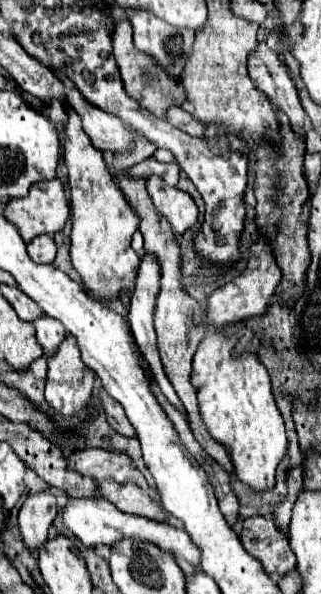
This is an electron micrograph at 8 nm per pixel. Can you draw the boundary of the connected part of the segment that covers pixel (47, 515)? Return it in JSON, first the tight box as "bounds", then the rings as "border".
{"bounds":[19,488,57,548],"border":[[[45,488],[37,494],[29,494],[19,510],[19,528],[27,548],[39,548],[47,540],[47,530],[57,516],[55,494]]]}

